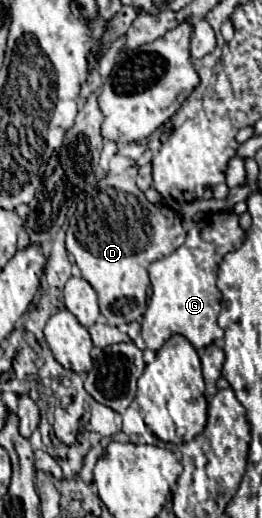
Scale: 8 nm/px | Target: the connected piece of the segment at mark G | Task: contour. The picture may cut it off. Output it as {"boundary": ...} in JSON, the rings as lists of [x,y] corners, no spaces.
{"boundary":[[[234,212],[206,214],[204,220],[192,224],[186,242],[174,254],[150,264],[148,276],[152,282],[152,296],[141,324],[142,338],[150,350],[156,352],[162,348],[172,334],[186,336],[194,348],[204,348],[222,340],[224,330],[216,322],[222,300],[216,288],[216,274],[222,256],[236,250],[242,240],[244,230],[238,226],[238,216]]]}

